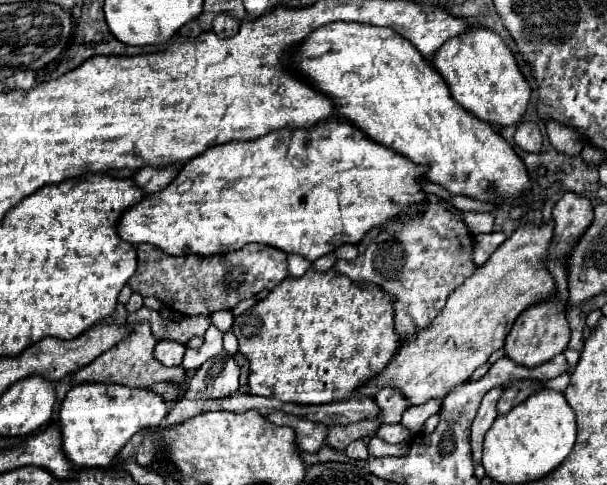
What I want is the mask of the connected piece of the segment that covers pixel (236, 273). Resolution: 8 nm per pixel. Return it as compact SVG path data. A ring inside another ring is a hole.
M138 244L138 270L128 286L142 294L154 296L172 312L184 316L210 316L218 310L232 310L240 300L252 298L262 290L274 290L288 276L288 254L262 244L248 244L240 250L200 256L184 252L170 256L154 244Z

